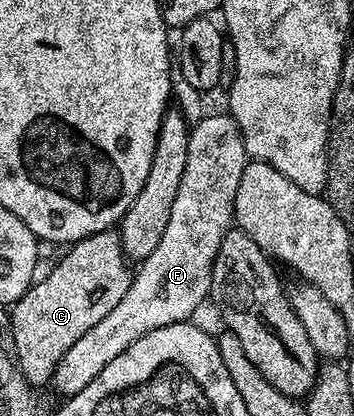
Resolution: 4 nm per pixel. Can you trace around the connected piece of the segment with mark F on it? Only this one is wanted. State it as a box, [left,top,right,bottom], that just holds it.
[52,113,248,397]

